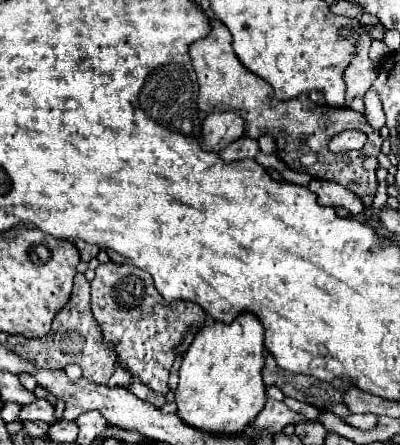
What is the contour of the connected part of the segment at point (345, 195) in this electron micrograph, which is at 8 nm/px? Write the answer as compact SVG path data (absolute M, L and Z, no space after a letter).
M311 179L307 183L307 187L317 195L321 205L333 205L333 207L345 207L351 215L359 215L363 213L363 201L351 193L349 189L331 183L331 181L323 181L323 179Z

